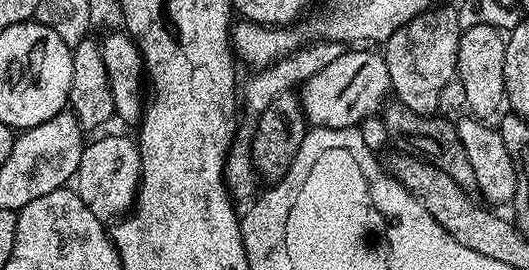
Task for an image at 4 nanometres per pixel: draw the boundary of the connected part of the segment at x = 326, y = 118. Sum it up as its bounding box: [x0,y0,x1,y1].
[300,49,391,129]

